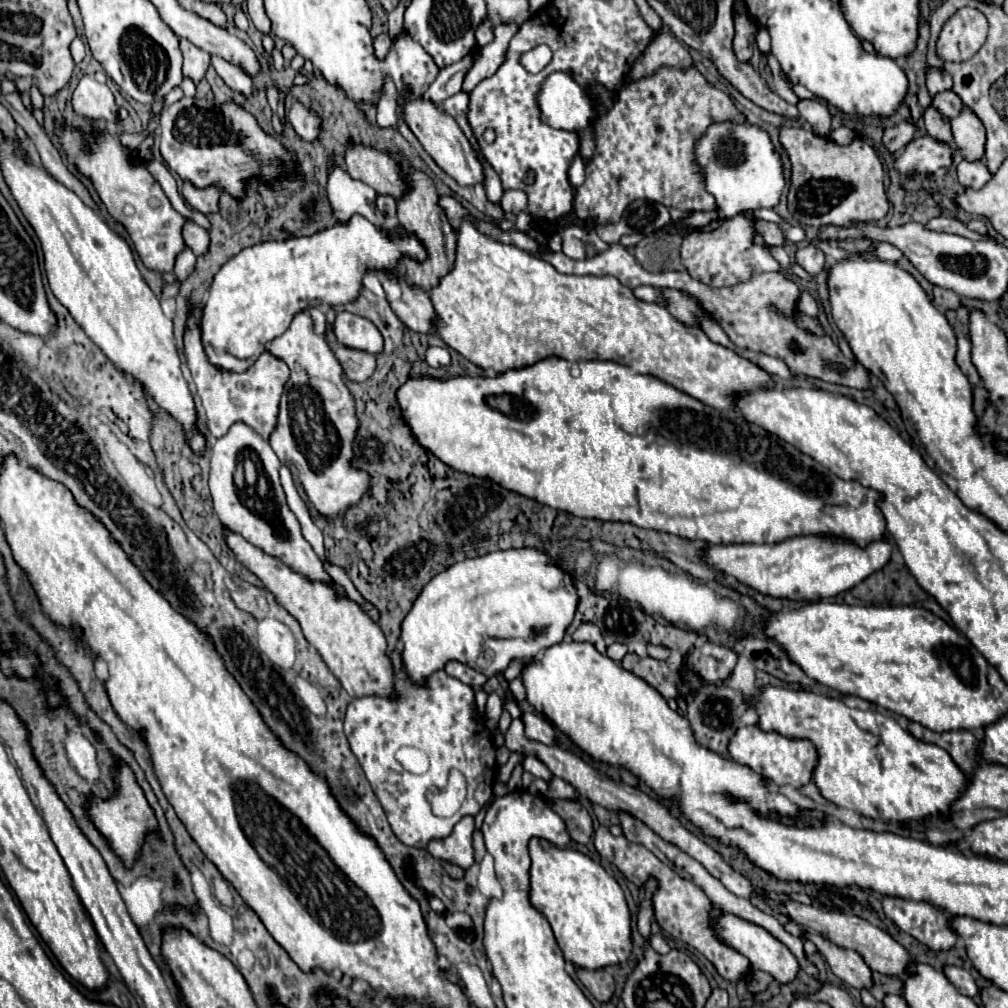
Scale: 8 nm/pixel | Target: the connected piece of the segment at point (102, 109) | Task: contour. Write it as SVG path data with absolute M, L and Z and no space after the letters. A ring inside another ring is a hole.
M90 76L80 78L72 94L72 108L78 116L88 120L106 120L106 122L118 120L118 108L112 90Z

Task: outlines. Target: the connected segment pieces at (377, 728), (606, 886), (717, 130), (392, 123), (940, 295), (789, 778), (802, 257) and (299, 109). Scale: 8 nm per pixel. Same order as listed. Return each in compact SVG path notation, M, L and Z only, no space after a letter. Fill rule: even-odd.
M444 670L428 676L424 684L412 684L404 674L402 678L396 678L396 694L396 700L376 696L352 700L344 718L344 734L388 816L392 832L406 846L426 848L432 838L448 836L462 816L476 816L492 798L492 784L496 778L494 744L486 726L474 718L474 690L448 676ZM402 746L414 746L420 750L428 750L424 746L436 746L426 752L430 756L430 768L426 774L410 774L398 764L394 754ZM452 768L464 774L468 796L454 816L440 818L432 814L426 790L430 784L440 784L440 780L446 782Z
M530 840L528 852L532 860L528 900L550 922L564 958L588 970L624 962L632 950L630 912L618 882L600 864L574 848Z
M712 124L696 144L696 158L704 170L706 190L716 198L720 218L732 218L744 210L774 208L784 190L782 162L774 152L766 130L752 124Z
M386 78L384 82L384 96L378 104L378 116L376 116L376 124L380 128L396 128L396 88L392 84L390 78Z
M934 286L934 304L940 308L946 308L946 310L956 310L960 306L960 298L952 290Z
M744 726L734 734L734 738L730 740L730 756L738 764L750 766L754 772L764 776L768 782L776 786L790 784L794 788L800 788L812 780L812 772L818 762L816 748L810 740L786 738L778 732L764 732L758 726Z
M812 244L804 246L804 248L798 248L796 252L796 262L810 274L810 276L816 276L824 264L826 264L826 258L824 258L824 252Z
M294 104L290 114L288 114L288 122L292 124L292 128L298 132L298 136L302 140L316 140L320 134L320 118L316 114L312 114L304 104Z

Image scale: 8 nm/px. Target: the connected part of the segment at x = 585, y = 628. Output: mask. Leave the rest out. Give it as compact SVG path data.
M592 622L582 624L582 626L572 634L572 638L574 638L576 642L590 642L590 644L594 644L596 650L602 652L602 654L606 652L606 644L604 644L602 632L600 632L600 628L596 628L596 624L592 624Z

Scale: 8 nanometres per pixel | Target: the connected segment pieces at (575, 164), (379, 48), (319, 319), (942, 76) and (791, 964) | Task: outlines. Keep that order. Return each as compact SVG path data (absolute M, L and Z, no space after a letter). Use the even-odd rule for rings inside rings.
M576 156L572 160L572 166L568 170L568 176L570 176L570 182L572 182L574 188L578 188L584 182L584 162L582 162L580 156Z
M380 34L373 41L374 50L376 50L376 56L378 58L384 58L390 50L393 40L386 34Z
M312 308L312 310L310 310L310 318L312 318L312 322L314 322L314 332L320 334L320 336L324 336L324 330L326 330L326 316L324 316L318 308Z
M932 68L932 70L926 72L926 86L928 86L930 96L934 98L936 94L952 88L952 78L950 78L950 74L946 70L934 70Z
M724 912L716 920L716 930L718 930L718 938L722 942L730 944L740 954L744 954L750 960L750 964L752 964L754 970L764 970L764 972L772 974L780 984L790 984L798 976L800 964L794 958L794 954L780 940L776 940L772 934L768 934L764 928L760 928L756 924L750 924L750 922L742 920L742 918L736 918L736 916Z

